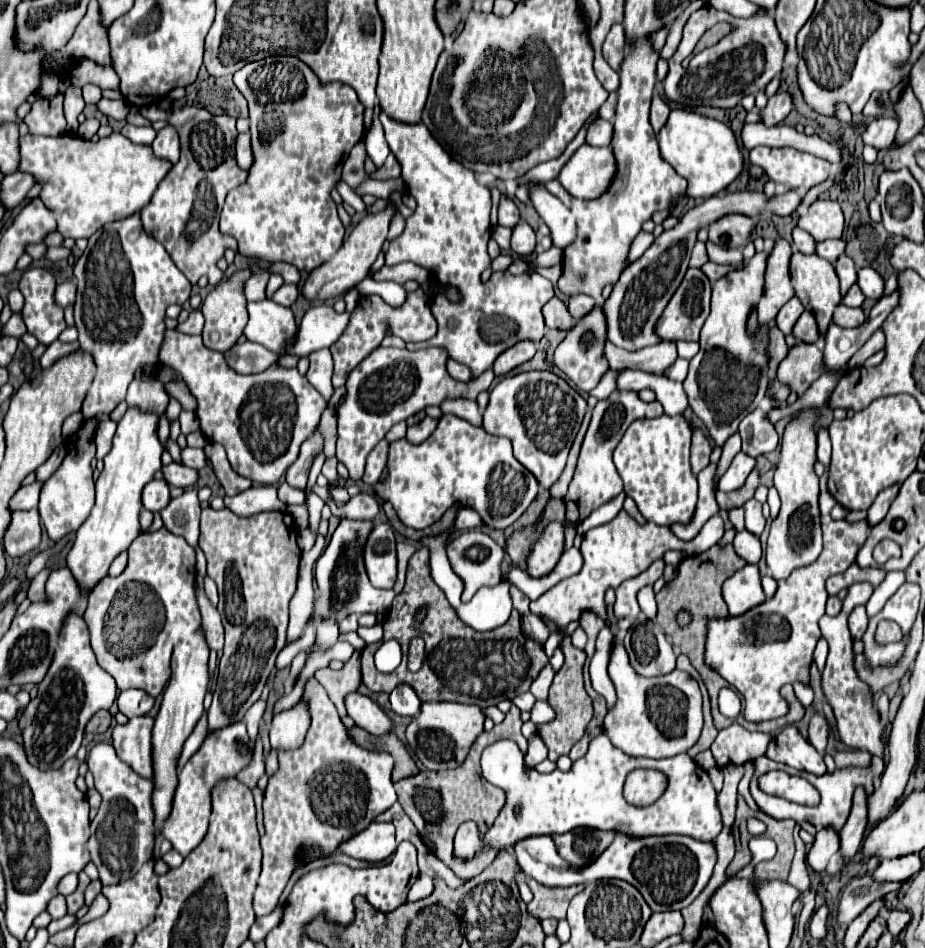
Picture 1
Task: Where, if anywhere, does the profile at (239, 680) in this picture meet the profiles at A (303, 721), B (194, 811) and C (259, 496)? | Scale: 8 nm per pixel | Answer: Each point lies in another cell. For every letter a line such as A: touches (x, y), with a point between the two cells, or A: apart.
A: apart
B: touches (226, 726)
C: touches (252, 514)

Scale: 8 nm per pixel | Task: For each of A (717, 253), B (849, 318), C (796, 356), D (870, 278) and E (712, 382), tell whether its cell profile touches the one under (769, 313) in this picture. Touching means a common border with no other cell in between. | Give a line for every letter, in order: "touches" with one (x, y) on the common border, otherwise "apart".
A: apart
B: apart
C: apart
D: apart
E: touches (763, 283)

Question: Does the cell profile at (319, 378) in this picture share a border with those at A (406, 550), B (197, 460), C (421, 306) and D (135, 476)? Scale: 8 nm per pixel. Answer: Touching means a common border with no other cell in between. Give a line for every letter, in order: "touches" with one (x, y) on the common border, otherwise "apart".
A: apart
B: apart
C: touches (332, 368)
D: apart

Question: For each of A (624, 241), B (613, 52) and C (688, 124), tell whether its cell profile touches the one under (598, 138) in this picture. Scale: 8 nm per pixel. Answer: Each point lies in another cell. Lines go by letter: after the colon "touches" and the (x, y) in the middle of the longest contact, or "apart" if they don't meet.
A: touches (613, 134)
B: apart
C: apart

